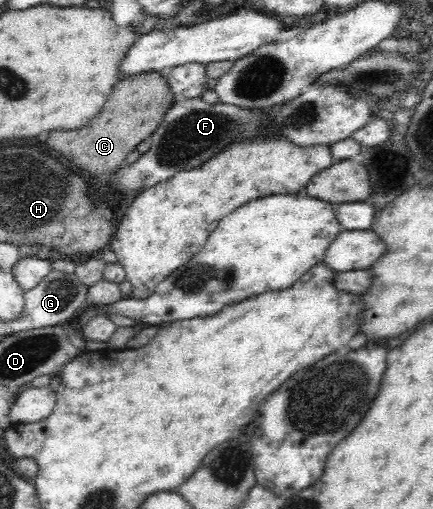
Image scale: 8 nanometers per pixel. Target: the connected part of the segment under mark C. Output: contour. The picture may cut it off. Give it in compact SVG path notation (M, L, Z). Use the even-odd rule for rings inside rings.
M144 72L136 76L121 77L115 85L111 98L94 119L82 129L72 131L54 131L46 141L52 149L62 153L72 165L80 171L92 175L107 174L116 171L126 163L126 155L144 141L149 141L176 97L171 92L165 73Z

